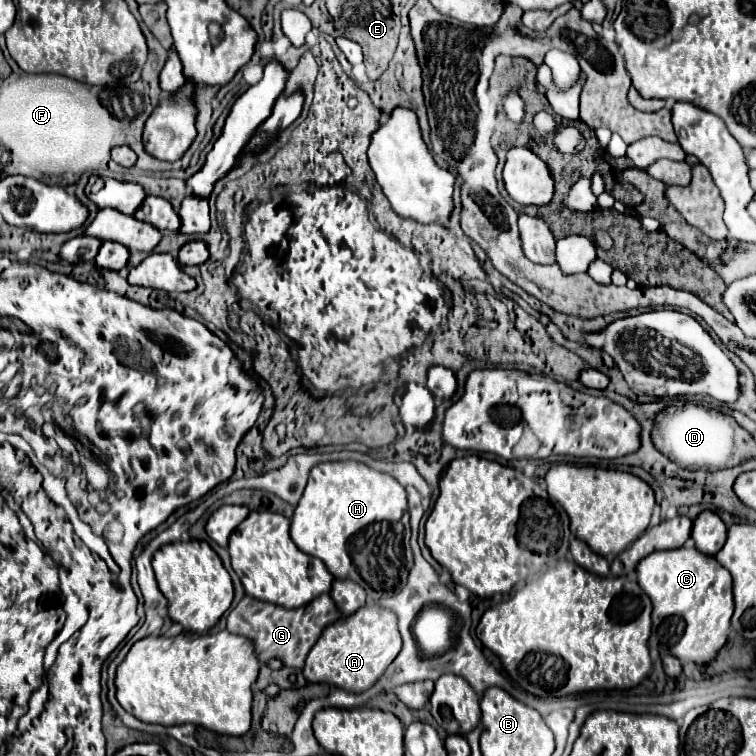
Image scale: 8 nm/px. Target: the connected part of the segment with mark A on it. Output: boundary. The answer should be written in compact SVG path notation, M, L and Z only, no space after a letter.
M366 604L354 614L342 616L322 630L320 638L306 656L304 676L308 682L324 682L348 692L364 692L384 674L388 664L398 656L400 648L402 640L396 628L396 614L378 604Z

